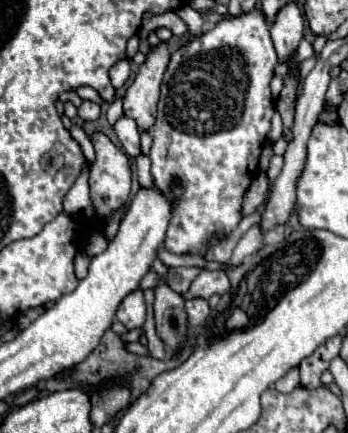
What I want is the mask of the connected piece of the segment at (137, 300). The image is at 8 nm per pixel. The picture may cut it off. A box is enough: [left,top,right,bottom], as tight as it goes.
[116,290,146,330]

